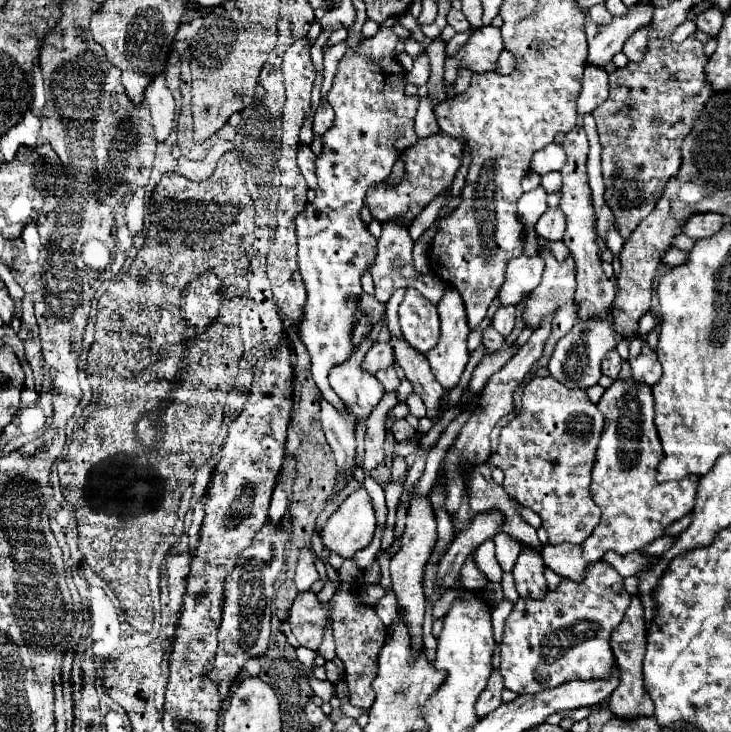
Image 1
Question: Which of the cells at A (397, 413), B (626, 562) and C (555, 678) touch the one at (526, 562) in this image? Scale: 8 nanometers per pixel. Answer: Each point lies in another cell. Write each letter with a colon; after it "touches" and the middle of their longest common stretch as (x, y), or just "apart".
A: apart
B: apart
C: touches (534, 598)

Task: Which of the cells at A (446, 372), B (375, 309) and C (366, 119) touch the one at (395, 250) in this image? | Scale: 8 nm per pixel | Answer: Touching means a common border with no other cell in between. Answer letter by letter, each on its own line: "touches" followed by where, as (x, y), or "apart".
A: touches (442, 295)
B: touches (378, 300)
C: touches (375, 253)

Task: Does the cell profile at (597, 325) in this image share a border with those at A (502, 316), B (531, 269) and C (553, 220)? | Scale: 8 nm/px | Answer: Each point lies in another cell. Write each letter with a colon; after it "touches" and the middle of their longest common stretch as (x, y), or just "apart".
A: apart
B: apart
C: apart

